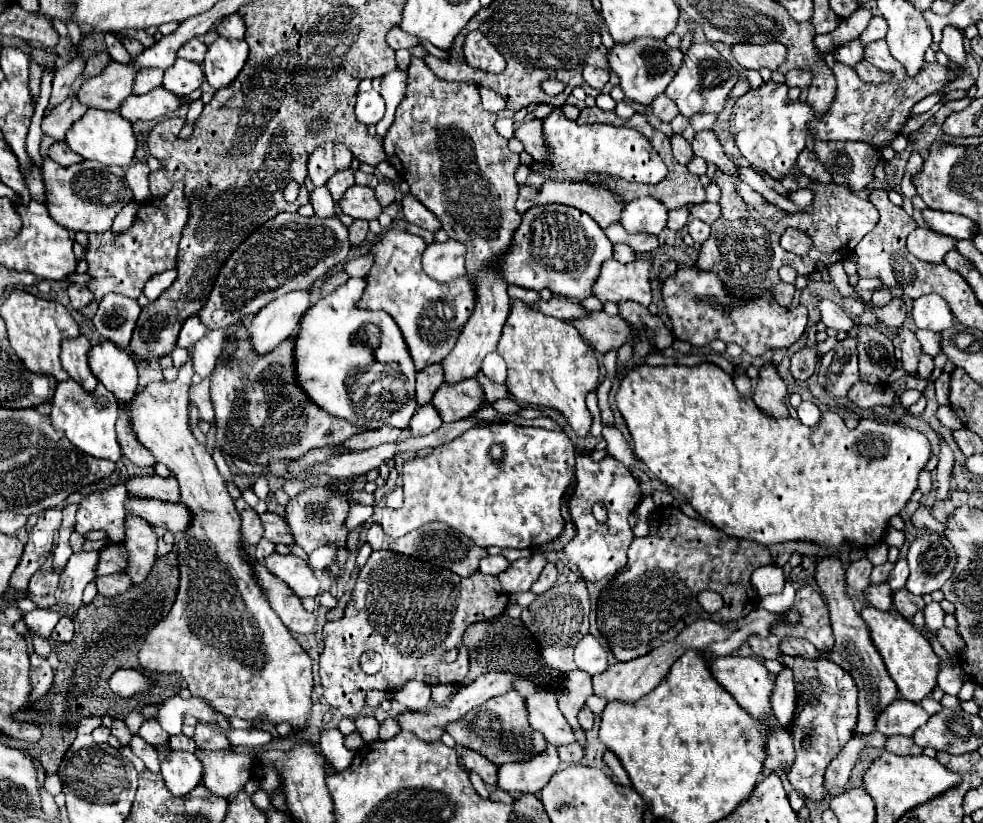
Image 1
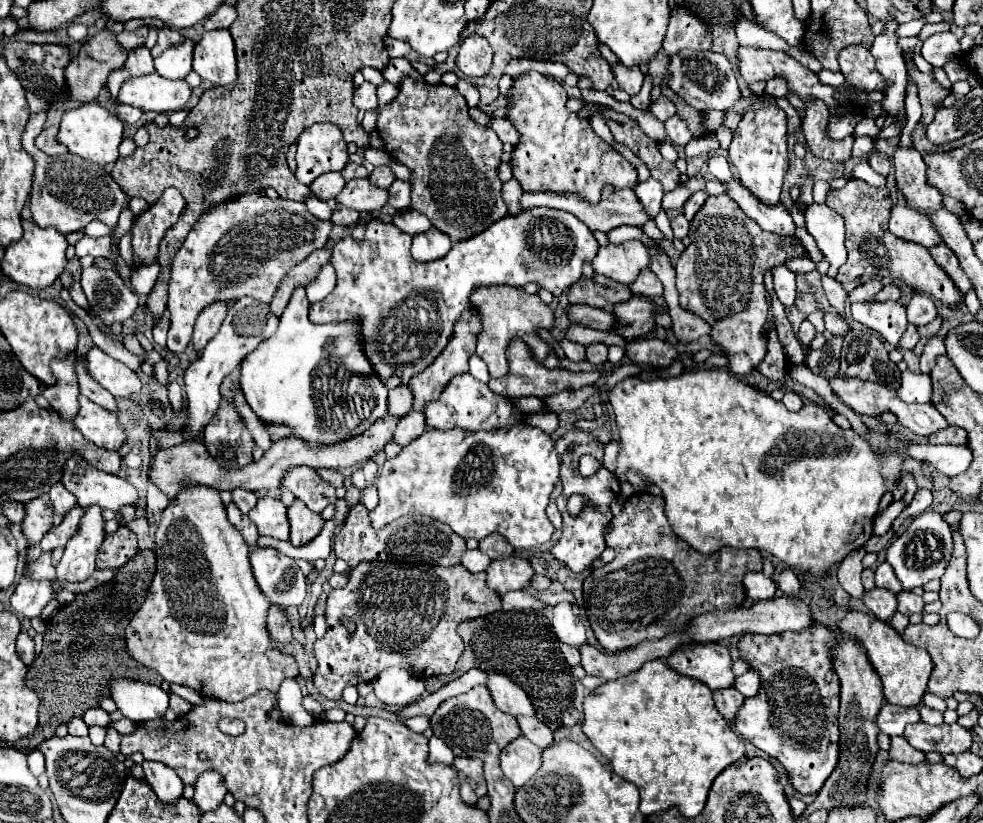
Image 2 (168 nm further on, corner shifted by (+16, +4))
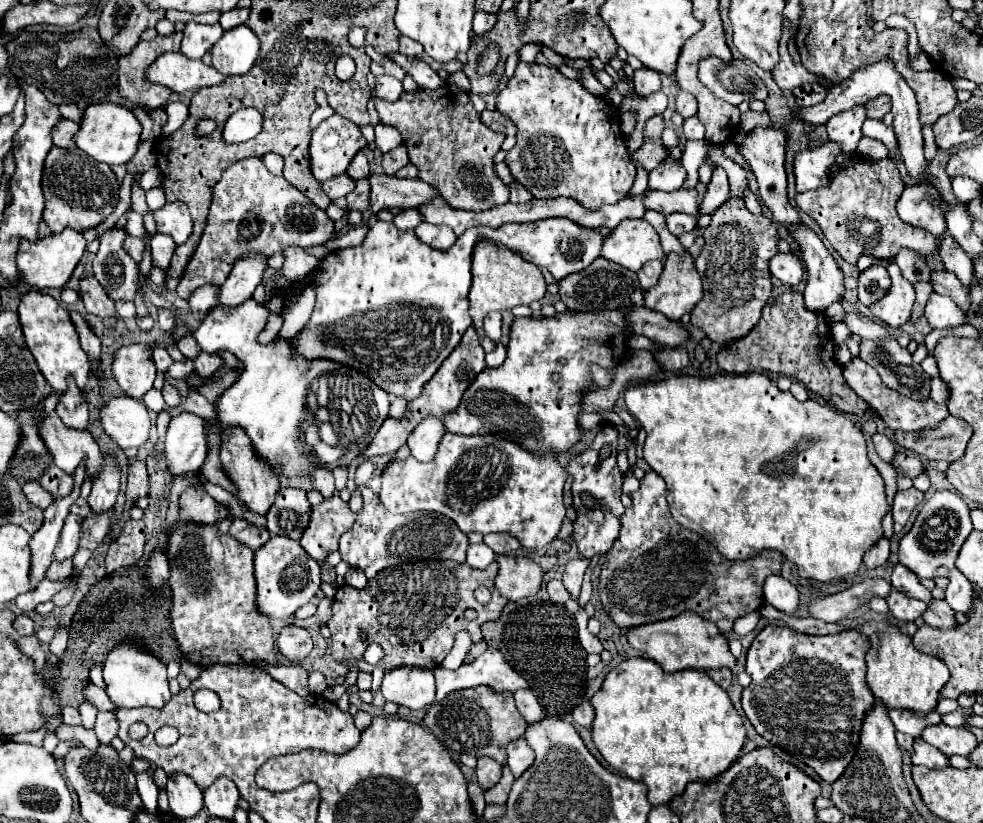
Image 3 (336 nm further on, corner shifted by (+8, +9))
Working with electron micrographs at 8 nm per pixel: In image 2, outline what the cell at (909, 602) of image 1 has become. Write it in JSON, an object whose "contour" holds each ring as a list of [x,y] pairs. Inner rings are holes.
{"contour":[[[910,591],[898,593],[898,611],[904,613],[904,615],[924,613],[924,601],[922,601],[922,597],[918,597],[918,595],[910,593]]]}

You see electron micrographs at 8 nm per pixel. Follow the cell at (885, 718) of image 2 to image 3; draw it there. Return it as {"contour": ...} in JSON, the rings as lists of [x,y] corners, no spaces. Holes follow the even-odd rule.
{"contour":[[[894,708],[894,710],[888,710],[888,716],[890,720],[894,722],[896,730],[898,732],[904,732],[904,734],[910,734],[910,736],[920,736],[922,730],[930,724],[938,724],[942,722],[940,714],[936,710],[932,712],[912,712],[912,710],[900,710],[900,708]]]}

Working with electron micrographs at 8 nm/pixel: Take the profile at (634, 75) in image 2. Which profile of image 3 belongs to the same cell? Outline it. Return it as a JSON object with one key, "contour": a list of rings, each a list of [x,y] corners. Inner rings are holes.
{"contour":[[[648,68],[636,70],[634,72],[634,90],[640,96],[648,96],[652,92],[658,92],[660,90],[660,76],[654,70],[648,70]]]}

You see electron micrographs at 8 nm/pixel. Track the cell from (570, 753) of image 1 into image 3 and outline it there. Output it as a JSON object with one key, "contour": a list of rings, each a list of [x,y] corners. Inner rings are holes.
{"contour":[[[518,690],[518,692],[514,694],[514,698],[516,698],[516,708],[518,708],[518,712],[522,714],[522,718],[524,718],[528,724],[536,724],[536,722],[540,722],[540,720],[546,716],[544,710],[542,710],[542,706],[538,704],[536,696],[534,696],[530,690]]]}

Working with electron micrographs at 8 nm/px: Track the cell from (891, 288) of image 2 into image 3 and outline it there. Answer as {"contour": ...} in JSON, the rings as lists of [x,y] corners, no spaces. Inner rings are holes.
{"contour":[[[904,248],[904,250],[898,252],[898,256],[894,258],[894,262],[902,268],[902,276],[904,276],[910,284],[928,282],[928,280],[930,280],[930,272],[928,272],[926,260],[920,258],[916,252]]]}

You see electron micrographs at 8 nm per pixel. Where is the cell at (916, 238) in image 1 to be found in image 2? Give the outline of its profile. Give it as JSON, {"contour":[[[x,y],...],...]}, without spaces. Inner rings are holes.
{"contour":[[[904,205],[892,207],[888,227],[896,237],[924,245],[928,249],[940,243],[940,235],[932,229],[932,225],[928,225],[928,219],[922,213],[916,213],[914,209],[908,209]]]}

